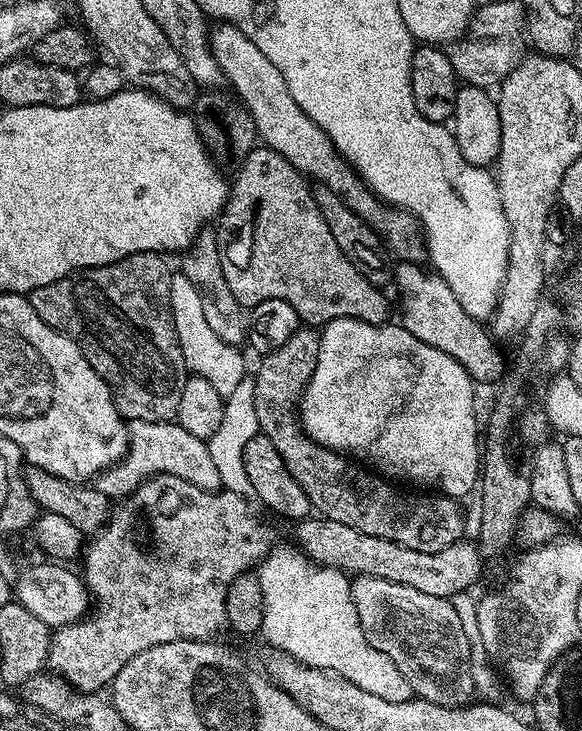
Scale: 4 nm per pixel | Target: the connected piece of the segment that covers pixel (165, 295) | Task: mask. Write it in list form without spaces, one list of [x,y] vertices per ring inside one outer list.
[[[158,252],[130,254],[106,266],[71,272],[69,276],[50,282],[50,286],[38,286],[27,293],[38,318],[70,337],[82,350],[90,366],[108,383],[116,409],[128,422],[141,420],[163,424],[171,421],[178,410],[178,402],[182,399],[186,369],[170,306],[173,273],[168,272],[168,264],[163,259],[167,260]]]

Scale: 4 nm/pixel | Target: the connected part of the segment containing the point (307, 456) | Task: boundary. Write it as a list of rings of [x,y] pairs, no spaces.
[[[302,326],[283,346],[278,346],[278,350],[267,353],[261,359],[264,361],[257,366],[256,372],[254,371],[254,414],[258,414],[259,435],[274,442],[274,450],[278,450],[282,462],[286,462],[286,470],[294,474],[294,482],[298,482],[298,486],[306,490],[306,498],[310,498],[310,502],[318,512],[320,508],[321,517],[342,522],[342,526],[354,526],[354,530],[362,534],[374,534],[374,538],[386,538],[390,542],[398,542],[398,546],[410,546],[410,550],[437,552],[446,546],[456,544],[465,535],[464,516],[456,505],[459,503],[453,497],[443,494],[421,494],[416,490],[399,492],[396,489],[399,487],[395,483],[353,462],[347,455],[333,452],[330,448],[323,448],[321,444],[315,444],[304,435],[297,416],[298,405],[300,396],[314,374],[319,349],[320,332],[315,327]]]

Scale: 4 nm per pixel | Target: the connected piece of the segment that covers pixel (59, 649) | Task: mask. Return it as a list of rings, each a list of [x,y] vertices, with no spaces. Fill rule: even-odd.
[[[154,476],[151,480],[139,484],[133,492],[128,493],[126,498],[117,503],[120,504],[117,508],[115,505],[111,509],[107,524],[87,541],[82,552],[82,561],[84,560],[82,579],[94,601],[94,610],[89,611],[84,619],[77,620],[75,624],[61,624],[51,633],[47,667],[55,675],[67,681],[75,691],[99,693],[111,685],[118,670],[122,670],[122,666],[126,666],[126,662],[130,662],[130,658],[142,654],[142,650],[150,650],[150,646],[158,646],[162,642],[174,642],[175,640],[208,640],[215,637],[212,635],[220,627],[223,629],[226,624],[226,590],[230,586],[230,582],[234,582],[234,578],[238,578],[244,572],[255,569],[260,561],[268,555],[274,544],[271,526],[263,524],[259,514],[248,503],[249,501],[245,497],[233,492],[223,490],[207,492],[177,476]]]

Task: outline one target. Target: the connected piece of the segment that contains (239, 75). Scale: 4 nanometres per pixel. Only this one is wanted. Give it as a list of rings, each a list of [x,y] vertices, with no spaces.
[[[223,22],[217,23],[215,27],[211,29],[208,45],[227,83],[230,86],[232,84],[240,95],[239,103],[252,116],[257,137],[267,147],[282,154],[282,158],[286,158],[286,162],[290,162],[305,177],[336,192],[361,219],[376,230],[393,257],[396,255],[401,261],[423,261],[426,241],[420,221],[403,208],[389,206],[378,199],[376,193],[360,179],[356,169],[337,152],[332,139],[308,117],[298,102],[294,102],[286,86],[286,78],[282,78],[278,66],[274,66],[274,62],[270,62],[270,58],[266,58],[266,54],[262,54],[262,50],[258,50],[258,46],[254,46],[246,34],[242,34],[242,30]]]

